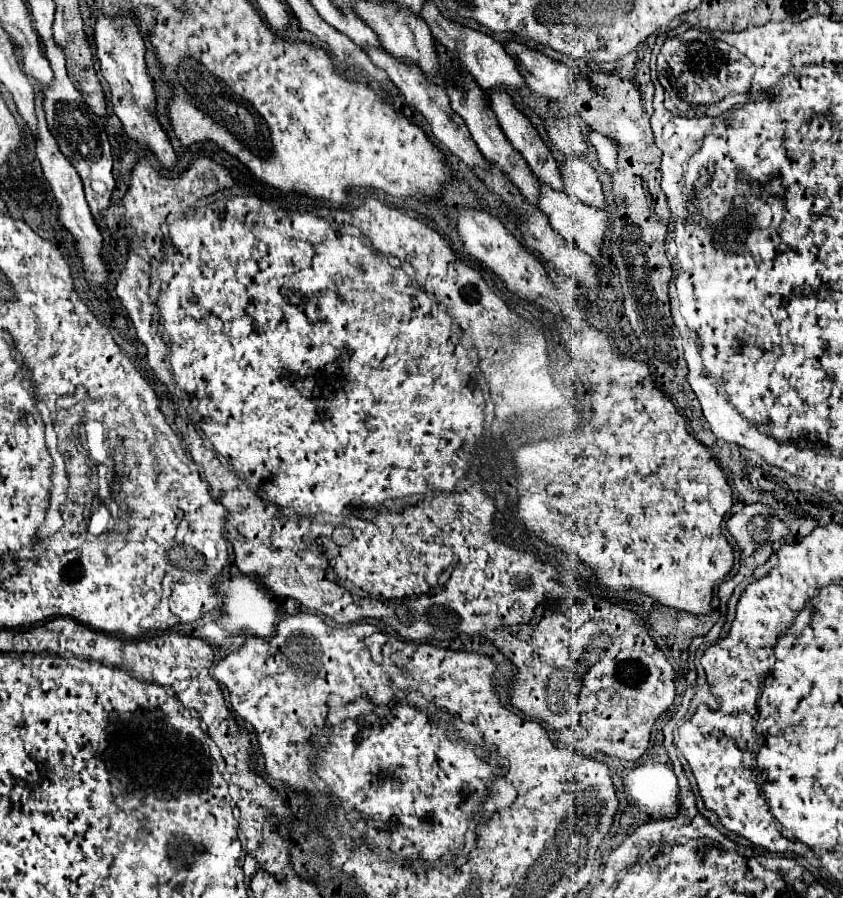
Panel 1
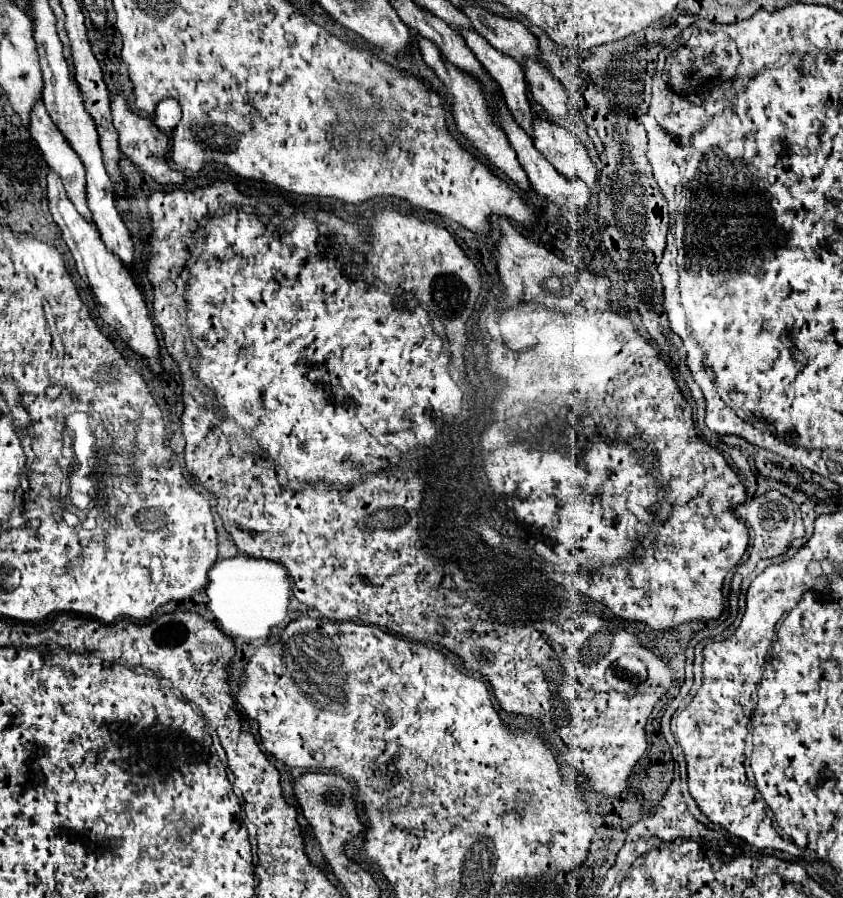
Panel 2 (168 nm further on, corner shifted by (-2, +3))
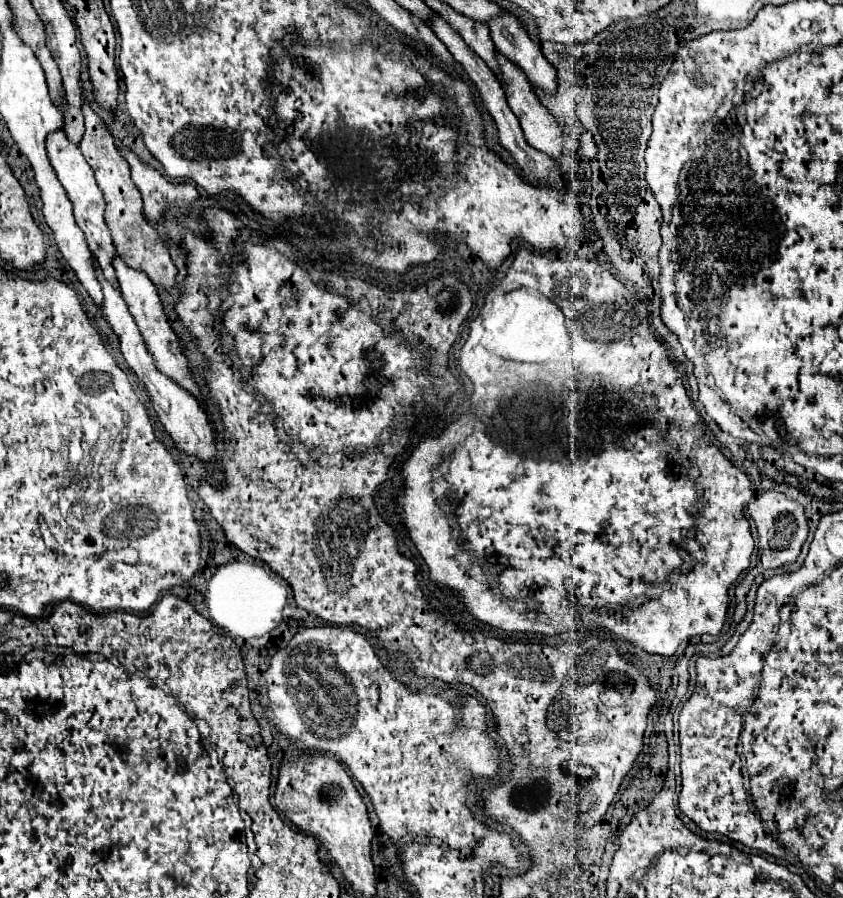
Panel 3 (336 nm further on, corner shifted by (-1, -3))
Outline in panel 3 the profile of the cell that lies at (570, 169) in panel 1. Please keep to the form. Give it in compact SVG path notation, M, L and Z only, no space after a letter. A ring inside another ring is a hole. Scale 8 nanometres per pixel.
M502 59L502 73L506 75L506 97L508 97L508 105L514 111L514 115L518 117L526 141L534 149L546 153L548 157L552 157L556 161L562 159L564 157L564 133L560 129L560 125L556 123L556 119L536 99L530 83L528 83L528 79L522 75L522 71L518 71L518 67L514 67L514 63L510 63L508 59Z

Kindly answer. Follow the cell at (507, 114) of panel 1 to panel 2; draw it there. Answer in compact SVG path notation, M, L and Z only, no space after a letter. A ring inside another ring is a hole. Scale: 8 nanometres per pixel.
M467 29L467 33L463 33L463 39L467 43L467 47L475 53L475 57L479 57L481 65L485 67L485 71L489 73L489 77L493 81L497 81L497 85L501 87L501 93L505 97L507 107L511 109L515 121L531 135L531 105L527 101L527 85L525 85L525 73L521 69L521 65L507 57L505 53L499 53L495 47L491 47L487 43L487 39L483 39L479 33L475 33L473 29Z

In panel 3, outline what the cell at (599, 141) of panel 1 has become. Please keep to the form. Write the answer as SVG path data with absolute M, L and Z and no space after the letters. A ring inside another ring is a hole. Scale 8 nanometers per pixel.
M590 131L582 133L580 141L582 141L582 153L584 153L584 157L594 159L596 153L598 153L598 149L596 149L596 143L594 143L594 139L592 139L592 133L590 133Z

